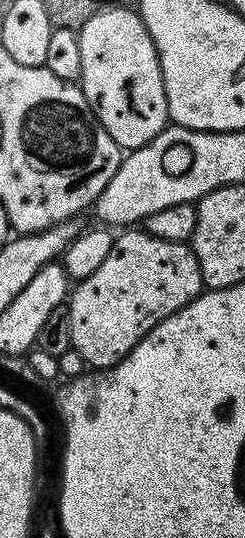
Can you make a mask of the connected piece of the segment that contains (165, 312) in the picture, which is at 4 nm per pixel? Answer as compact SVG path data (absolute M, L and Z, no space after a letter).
M129 228L122 232L125 233L114 237L107 258L100 263L94 274L72 289L67 302L71 322L70 347L95 370L104 370L118 364L154 326L197 299L204 289L198 259L189 244L165 242L139 228Z

